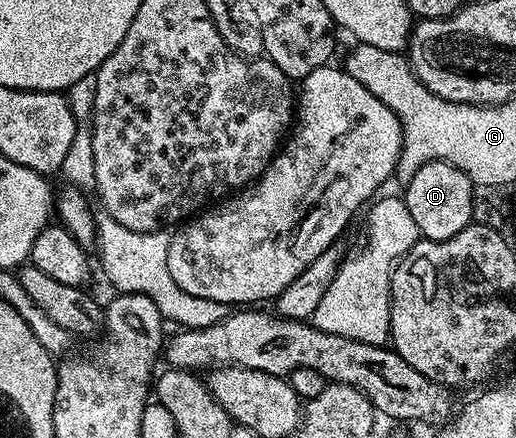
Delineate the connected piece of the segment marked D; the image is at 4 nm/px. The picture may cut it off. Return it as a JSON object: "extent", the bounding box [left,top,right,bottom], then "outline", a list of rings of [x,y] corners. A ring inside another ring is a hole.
{"extent":[404,161,476,240],"outline":[[[426,161],[411,175],[406,193],[404,192],[404,200],[413,222],[425,240],[452,239],[452,235],[464,231],[464,227],[473,222],[473,211],[476,208],[474,189],[475,182],[470,180],[469,175],[449,161]]]}

